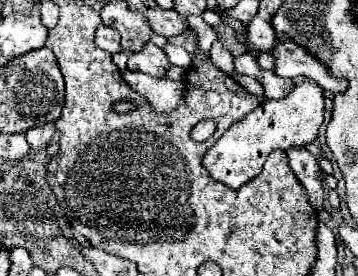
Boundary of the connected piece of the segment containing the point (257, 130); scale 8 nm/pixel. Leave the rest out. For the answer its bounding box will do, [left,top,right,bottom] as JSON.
[203,81,323,189]

